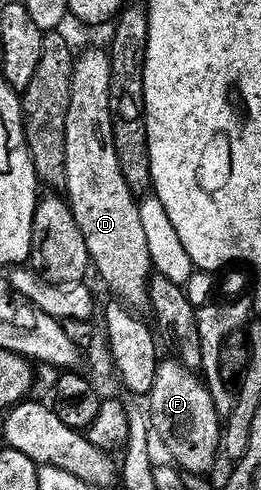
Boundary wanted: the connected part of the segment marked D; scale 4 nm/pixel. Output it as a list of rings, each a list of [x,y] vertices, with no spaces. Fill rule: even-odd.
[[[89,48],[73,62],[69,105],[65,119],[65,183],[68,208],[87,242],[92,267],[122,304],[145,310],[149,306],[149,278],[153,272],[147,238],[139,219],[139,200],[127,186],[113,141],[113,115],[109,109],[109,57]]]

